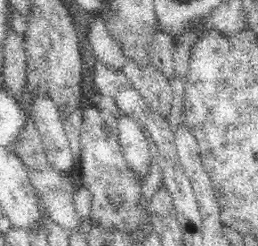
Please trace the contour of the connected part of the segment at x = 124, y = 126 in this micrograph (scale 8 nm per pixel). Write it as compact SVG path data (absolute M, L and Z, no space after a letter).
M122 113L119 118L117 117L117 128L118 140L129 168L146 176L149 173L148 170L153 156L142 126L130 114Z

